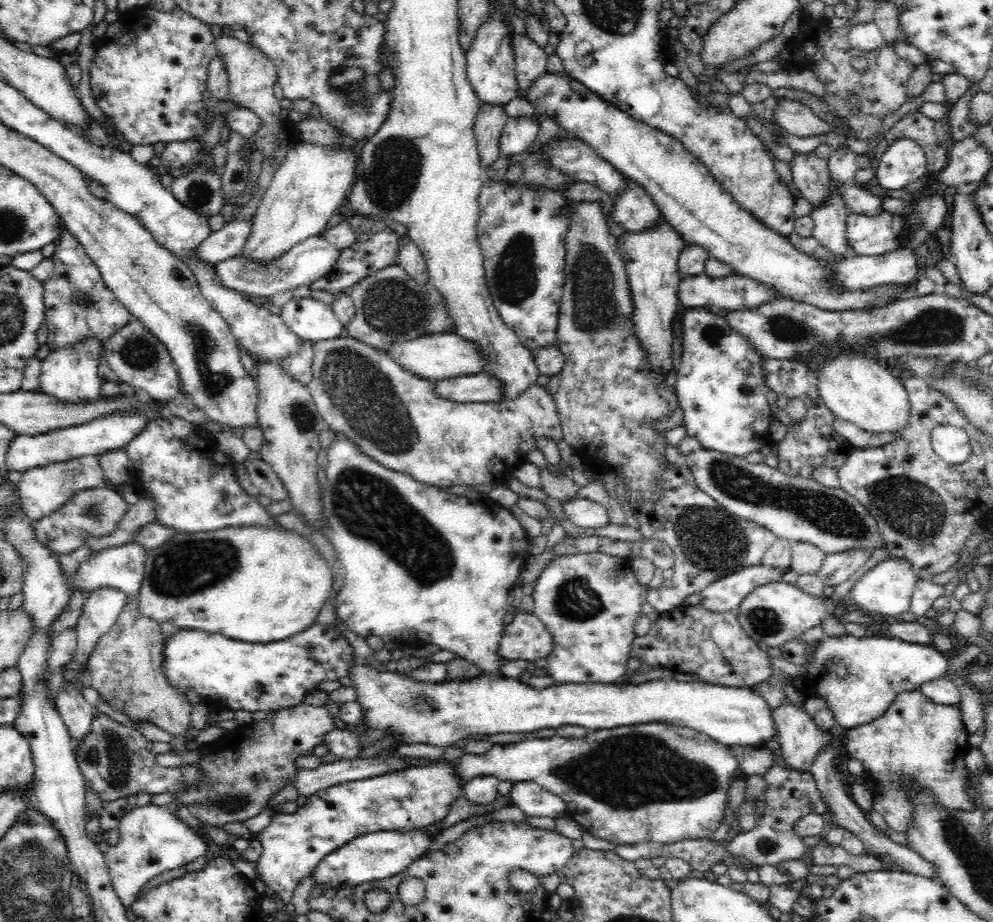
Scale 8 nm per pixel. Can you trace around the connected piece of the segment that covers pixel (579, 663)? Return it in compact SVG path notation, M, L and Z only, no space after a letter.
M596 551L559 556L550 561L535 580L532 595L535 608L532 614L543 621L551 636L552 647L543 670L552 678L551 684L620 684L626 681L630 675L629 648L637 636L634 623L643 613L643 605L648 602L648 591L648 587L639 585L628 558Z

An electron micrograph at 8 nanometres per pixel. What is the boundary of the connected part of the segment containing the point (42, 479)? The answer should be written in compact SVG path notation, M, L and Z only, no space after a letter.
M99 455L83 456L80 459L50 464L24 472L19 481L19 500L28 519L40 520L59 510L72 496L87 489L104 487L105 477L100 466Z

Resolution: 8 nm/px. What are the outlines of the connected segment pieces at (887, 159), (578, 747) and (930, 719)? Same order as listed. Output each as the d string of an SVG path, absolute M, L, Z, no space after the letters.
M910 139L890 144L877 163L878 184L888 190L900 190L928 174L923 148Z
M648 723L647 725L633 725L632 727L616 727L609 730L591 730L586 736L580 738L567 739L556 735L552 738L526 739L525 742L507 744L495 744L492 749L481 755L470 755L466 753L455 761L455 774L459 776L461 782L466 783L473 776L488 775L511 783L533 782L539 784L548 792L554 793L564 800L566 815L578 822L582 832L588 832L592 836L598 836L602 840L607 840L613 844L636 844L636 842L661 842L662 844L674 844L678 840L694 840L694 838L706 838L720 826L722 818L727 811L724 809L726 797L728 797L728 786L732 780L742 778L745 773L740 770L736 756L724 746L710 739L706 733L699 733L688 727L676 727L666 723Z
M920 689L899 692L896 700L885 710L883 715L856 728L847 729L844 743L845 751L849 757L863 763L869 780L875 780L880 784L881 792L873 799L873 810L884 817L888 826L894 832L906 832L908 824L912 822L912 804L908 801L907 792L900 788L898 780L911 778L919 788L929 788L935 802L939 802L945 808L959 808L968 812L974 810L974 803L968 797L966 780L968 779L968 768L964 758L971 750L968 743L969 732L964 726L961 709L957 706L948 706L932 703Z

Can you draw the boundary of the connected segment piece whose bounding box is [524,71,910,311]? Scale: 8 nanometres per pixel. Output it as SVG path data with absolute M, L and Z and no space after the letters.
M563 71L562 74L552 74L551 72L544 72L543 75L538 76L534 82L532 82L531 86L528 86L528 91L524 92L524 98L526 101L532 105L532 109L534 109L534 113L537 114L537 117L543 117L548 119L553 119L558 123L558 127L560 130L570 134L572 137L577 137L582 140L586 144L589 144L598 156L601 156L604 160L608 161L616 170L619 170L624 176L627 178L631 178L635 180L640 186L652 197L654 204L658 207L663 220L676 230L683 238L683 242L688 244L699 244L699 246L703 246L705 250L708 251L709 256L714 257L716 260L720 260L725 264L728 264L734 268L734 271L738 274L742 274L747 277L752 277L752 279L756 279L758 283L764 285L764 287L768 287L770 291L774 291L778 293L778 296L782 298L791 298L796 302L803 302L820 310L825 311L852 311L852 310L860 310L864 307L871 307L872 305L876 305L876 307L883 307L893 303L894 301L900 300L900 297L908 291L908 287L910 285L904 284L880 284L876 287L869 287L866 290L856 290L856 291L848 291L843 290L843 287L840 287L837 282L835 282L835 274L833 274L832 267L827 262L827 260L822 260L821 257L814 257L814 255L810 255L810 253L802 252L798 250L785 236L777 234L776 231L770 230L765 224L762 224L757 218L752 216L751 212L744 210L736 202L723 188L722 185L715 179L715 176L709 172L709 170L702 164L689 150L684 148L684 145L679 141L674 139L672 136L666 135L664 132L659 132L654 128L648 127L648 124L640 123L638 120L632 119L627 112L620 110L618 107L613 106L608 102L605 102L603 98L596 95L595 92L588 91L587 88L583 86L579 81L574 80L566 71Z

